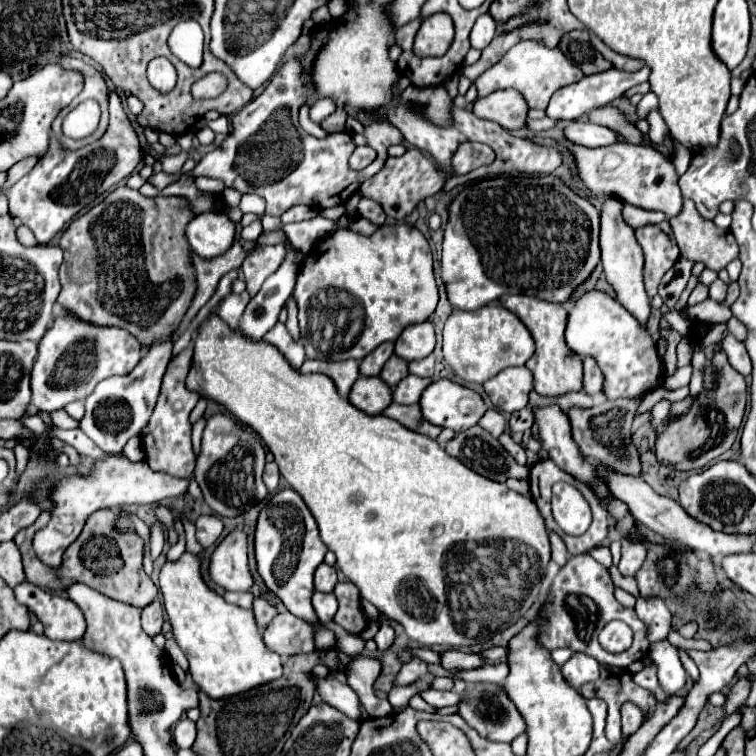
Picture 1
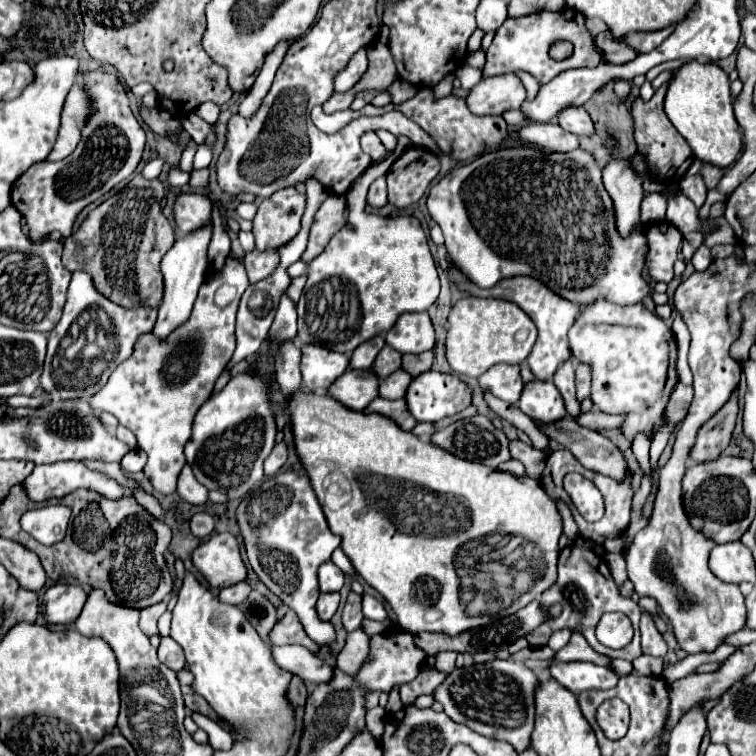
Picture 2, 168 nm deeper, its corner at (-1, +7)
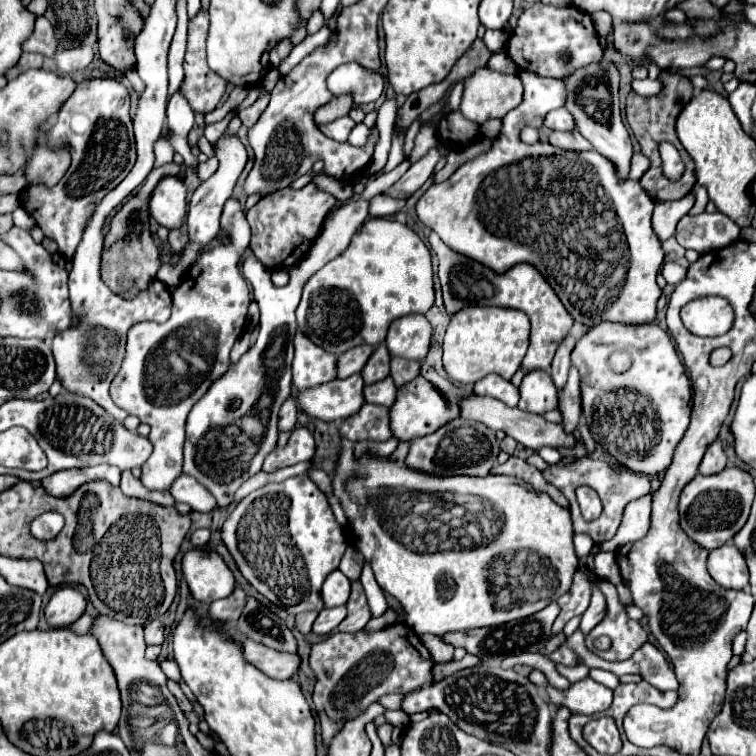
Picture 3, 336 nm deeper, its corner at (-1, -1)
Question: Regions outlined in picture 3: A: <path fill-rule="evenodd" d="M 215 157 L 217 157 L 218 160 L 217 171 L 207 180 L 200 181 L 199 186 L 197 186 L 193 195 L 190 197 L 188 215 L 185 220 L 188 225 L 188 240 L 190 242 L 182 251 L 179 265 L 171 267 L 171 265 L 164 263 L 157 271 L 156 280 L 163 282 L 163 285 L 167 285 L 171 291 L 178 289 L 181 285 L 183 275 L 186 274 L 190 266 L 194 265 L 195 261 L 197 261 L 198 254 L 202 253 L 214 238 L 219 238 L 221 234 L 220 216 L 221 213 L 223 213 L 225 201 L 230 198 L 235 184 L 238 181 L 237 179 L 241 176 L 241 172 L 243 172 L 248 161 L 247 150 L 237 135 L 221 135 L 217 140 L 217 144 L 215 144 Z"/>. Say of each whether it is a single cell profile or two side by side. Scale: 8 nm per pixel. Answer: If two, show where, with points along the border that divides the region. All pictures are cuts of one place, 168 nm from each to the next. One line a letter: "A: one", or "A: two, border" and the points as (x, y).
A: one

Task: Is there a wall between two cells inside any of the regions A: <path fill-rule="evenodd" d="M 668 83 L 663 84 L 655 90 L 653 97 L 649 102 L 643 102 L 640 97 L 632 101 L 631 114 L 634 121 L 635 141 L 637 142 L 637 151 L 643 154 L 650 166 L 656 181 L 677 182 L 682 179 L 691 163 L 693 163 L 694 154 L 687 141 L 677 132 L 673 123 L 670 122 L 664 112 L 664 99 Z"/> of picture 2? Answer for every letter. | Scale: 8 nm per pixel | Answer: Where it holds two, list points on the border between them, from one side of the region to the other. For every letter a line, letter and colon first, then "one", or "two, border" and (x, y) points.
A: one

